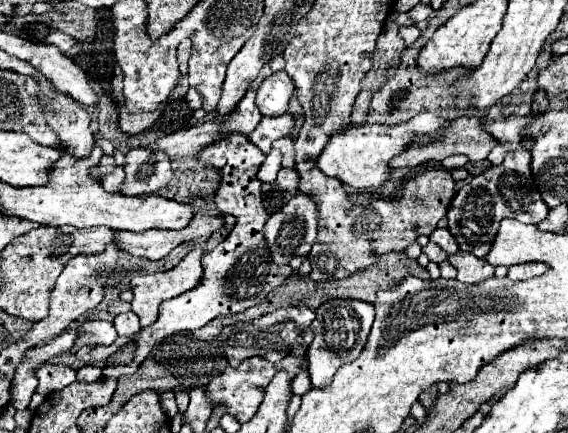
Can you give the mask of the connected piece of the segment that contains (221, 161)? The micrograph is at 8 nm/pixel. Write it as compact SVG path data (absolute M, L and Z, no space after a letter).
M232 132L226 138L220 138L204 146L198 152L198 162L210 164L218 170L222 180L220 180L220 188L214 194L214 202L218 210L236 216L236 226L222 244L218 244L212 252L202 256L204 276L200 284L172 300L162 302L158 320L152 326L142 328L132 338L132 342L136 344L134 360L124 366L104 366L104 374L102 374L104 378L120 378L126 374L134 374L138 366L144 362L144 358L152 352L152 348L160 344L166 336L184 330L198 330L210 320L214 320L216 316L244 312L246 308L260 304L270 290L280 286L292 274L292 268L288 264L278 266L272 260L270 248L264 238L264 224L268 222L270 214L262 206L262 188L260 188L262 182L256 178L256 172L264 162L264 158L266 156L262 154L262 150L258 150L258 146L254 146L248 140L248 136L240 132Z

